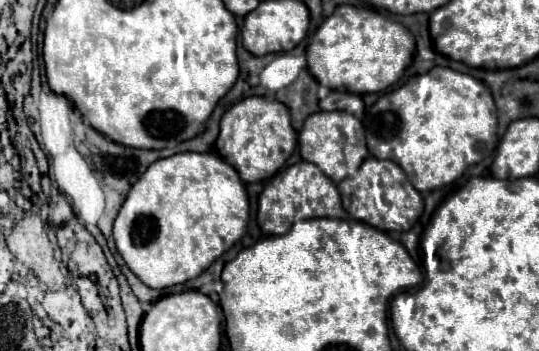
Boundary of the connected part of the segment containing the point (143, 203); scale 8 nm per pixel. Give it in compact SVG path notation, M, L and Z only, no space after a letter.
M181 152L153 162L147 172L131 186L131 192L127 194L115 218L113 238L119 254L133 274L137 274L147 286L161 290L197 278L211 262L215 262L245 234L247 218L247 190L233 166L229 166L217 154Z

